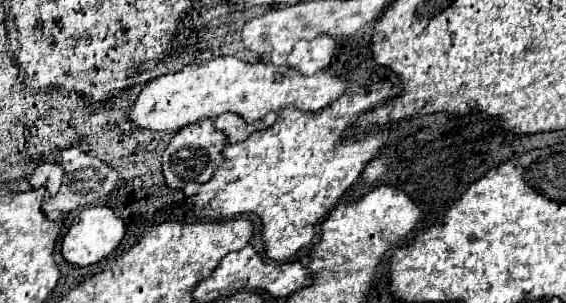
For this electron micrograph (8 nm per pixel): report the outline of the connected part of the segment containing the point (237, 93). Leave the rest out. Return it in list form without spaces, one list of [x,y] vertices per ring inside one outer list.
[[[220,56],[214,60],[208,60],[204,64],[190,64],[180,72],[174,74],[164,74],[158,78],[152,78],[142,92],[138,94],[132,110],[128,112],[128,120],[136,126],[136,128],[144,128],[144,130],[154,130],[154,132],[178,132],[182,126],[200,122],[204,118],[216,118],[224,112],[234,112],[240,114],[248,124],[264,118],[268,112],[278,112],[286,106],[296,106],[298,110],[310,110],[310,112],[318,112],[324,106],[328,106],[330,102],[334,102],[344,90],[348,88],[346,80],[340,80],[338,76],[330,76],[326,72],[314,74],[314,76],[302,76],[298,70],[292,70],[288,66],[272,66],[272,64],[246,64],[238,58],[232,56]]]

